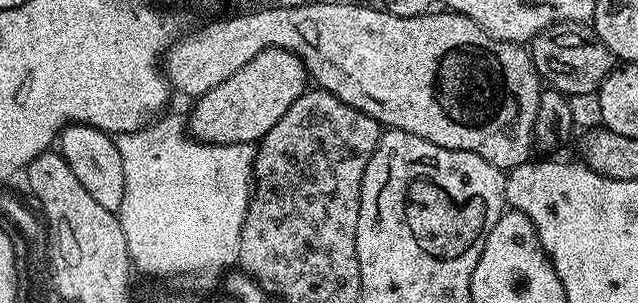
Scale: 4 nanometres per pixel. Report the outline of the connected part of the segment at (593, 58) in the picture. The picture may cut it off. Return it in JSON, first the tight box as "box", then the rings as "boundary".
{"box":[528,20,616,98],"boundary":[[[564,20],[545,28],[529,41],[528,51],[539,77],[557,92],[568,98],[597,93],[604,78],[616,67],[616,58],[604,45],[598,43],[598,35],[589,23]]]}

